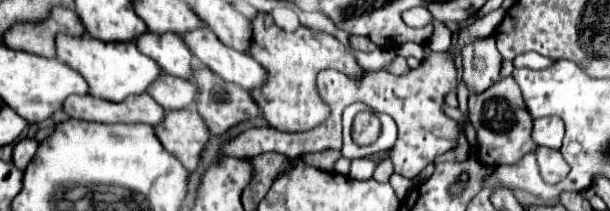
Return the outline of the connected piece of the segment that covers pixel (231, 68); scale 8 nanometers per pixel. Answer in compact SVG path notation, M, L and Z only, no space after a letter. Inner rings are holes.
M209 27L193 29L181 37L195 59L215 71L221 79L235 83L247 91L253 91L267 81L265 69L253 57L221 45Z

